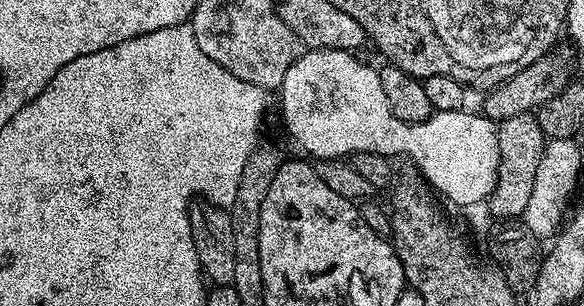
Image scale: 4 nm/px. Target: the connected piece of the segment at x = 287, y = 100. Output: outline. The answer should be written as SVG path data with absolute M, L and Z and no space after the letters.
M315 48L302 51L298 58L288 67L287 74L284 75L283 82L279 89L281 95L281 116L290 136L315 160L333 160L347 158L357 153L375 153L377 155L394 158L403 154L409 156L415 165L413 165L422 179L436 192L436 190L451 203L464 208L473 206L479 201L487 200L490 193L497 187L498 166L499 166L499 144L496 121L489 120L484 114L468 109L459 111L441 111L434 112L421 123L405 123L402 119L396 118L394 111L391 110L390 102L387 100L387 94L384 93L383 82L380 71L371 67L359 59L355 58L353 52L343 51L339 48Z

